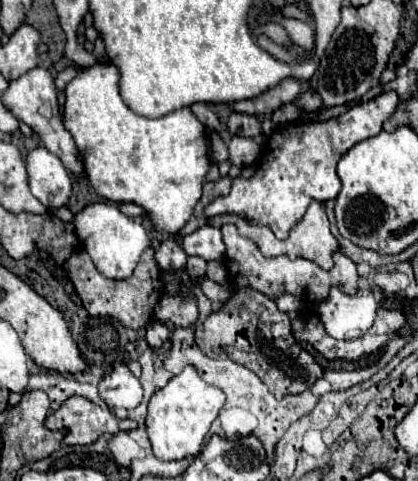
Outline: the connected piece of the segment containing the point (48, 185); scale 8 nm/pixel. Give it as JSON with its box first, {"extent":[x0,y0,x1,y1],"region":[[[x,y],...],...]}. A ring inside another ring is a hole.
{"extent":[27,147,71,211],"region":[[[37,147],[27,157],[27,173],[31,193],[49,209],[55,211],[69,203],[71,177],[57,155],[45,147]]]}

